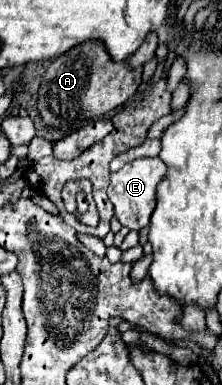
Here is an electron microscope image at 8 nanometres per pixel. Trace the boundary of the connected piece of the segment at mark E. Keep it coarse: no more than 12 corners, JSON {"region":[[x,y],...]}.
{"region":[[158,157],[112,173],[114,217],[130,231],[148,227],[156,187],[166,175]]}

